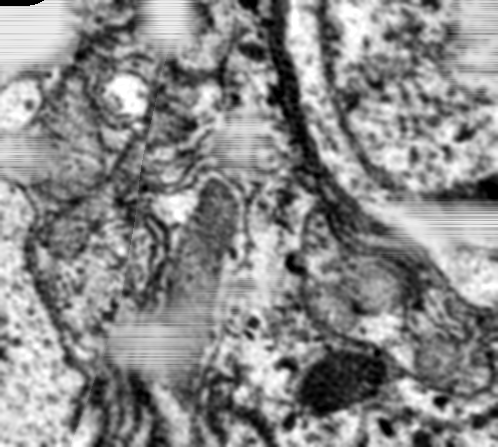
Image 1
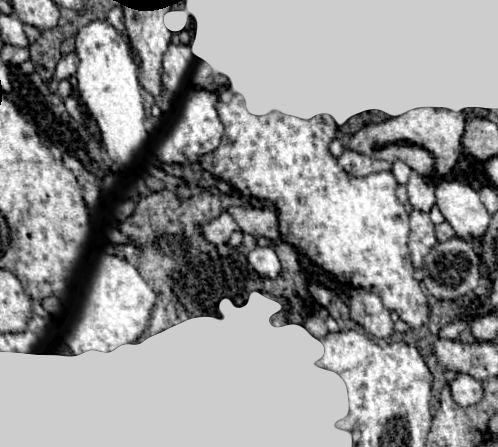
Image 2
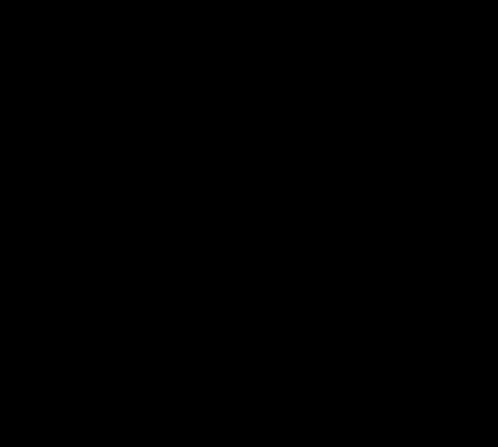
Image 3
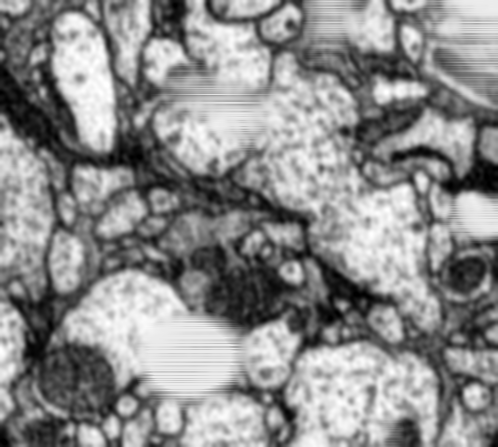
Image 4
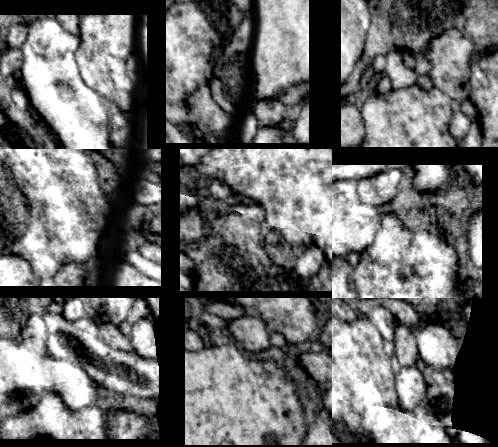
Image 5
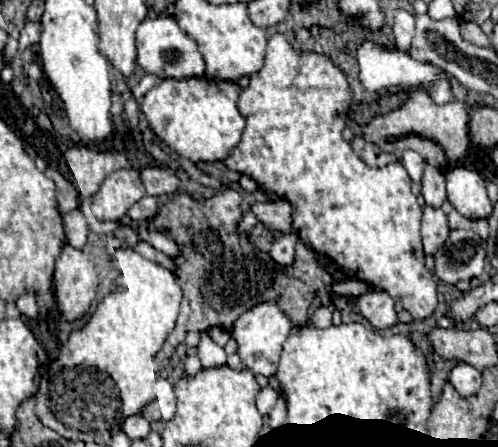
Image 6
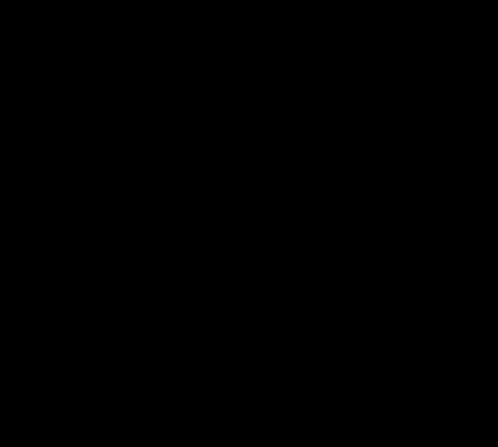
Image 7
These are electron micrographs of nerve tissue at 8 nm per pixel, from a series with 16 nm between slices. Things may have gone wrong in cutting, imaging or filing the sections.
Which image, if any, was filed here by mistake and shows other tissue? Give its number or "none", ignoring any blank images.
1

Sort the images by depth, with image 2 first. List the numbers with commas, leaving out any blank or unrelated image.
2, 4, 6, 5

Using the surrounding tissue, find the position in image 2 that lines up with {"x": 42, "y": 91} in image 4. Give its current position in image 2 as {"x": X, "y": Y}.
{"x": 69, "y": 103}

